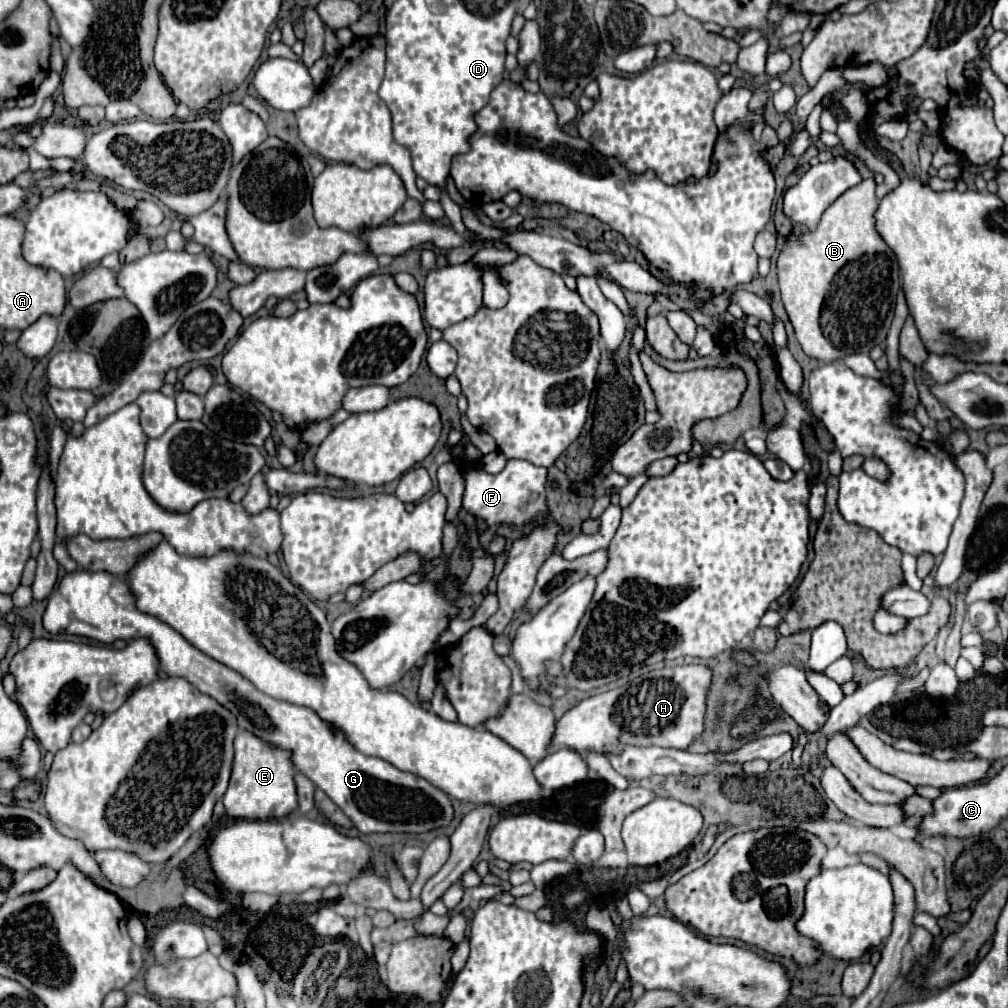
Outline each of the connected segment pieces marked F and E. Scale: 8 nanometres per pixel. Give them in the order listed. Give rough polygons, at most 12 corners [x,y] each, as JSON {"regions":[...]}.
{"regions":[[[467,468],[463,508],[487,524],[549,518],[547,468]],[[241,730],[223,796],[231,818],[297,810],[291,750]]]}

